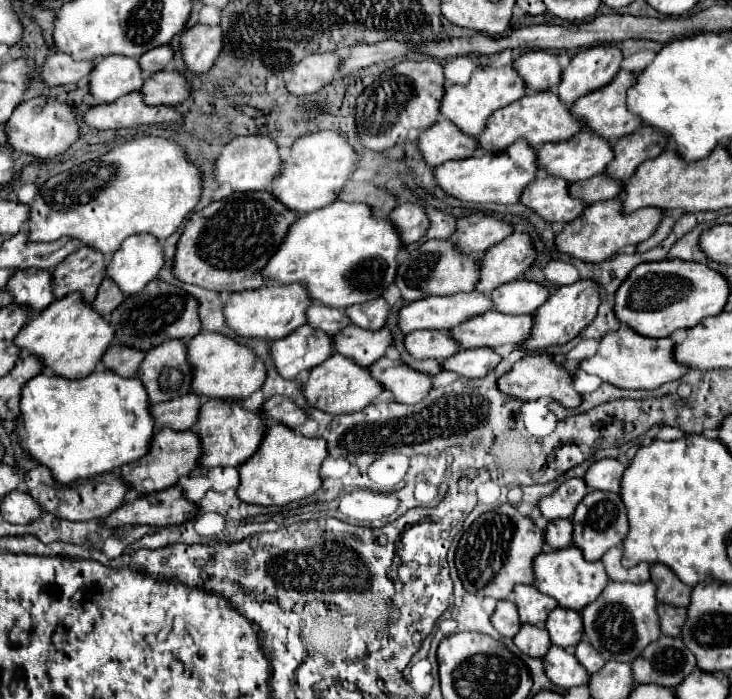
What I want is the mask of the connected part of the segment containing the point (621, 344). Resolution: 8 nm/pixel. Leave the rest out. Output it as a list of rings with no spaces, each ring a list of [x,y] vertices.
[[[617,330],[601,338],[599,350],[595,356],[581,362],[581,370],[587,374],[595,374],[605,382],[611,382],[619,388],[641,388],[641,390],[655,390],[667,382],[679,380],[689,368],[679,364],[673,358],[673,338],[649,338],[641,336],[635,330]]]

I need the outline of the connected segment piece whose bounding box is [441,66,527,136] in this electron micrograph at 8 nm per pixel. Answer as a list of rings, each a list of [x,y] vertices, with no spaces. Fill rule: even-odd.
[[[501,66],[501,68],[475,68],[469,84],[453,84],[445,90],[445,98],[441,102],[441,114],[461,126],[467,134],[481,134],[495,110],[501,110],[519,98],[527,94],[525,80],[519,76],[513,66]]]

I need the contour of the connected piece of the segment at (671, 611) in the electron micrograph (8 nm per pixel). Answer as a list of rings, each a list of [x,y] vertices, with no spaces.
[[[659,604],[657,614],[659,614],[659,624],[661,624],[661,634],[665,636],[681,634],[681,626],[685,622],[685,608],[673,608],[673,606]]]

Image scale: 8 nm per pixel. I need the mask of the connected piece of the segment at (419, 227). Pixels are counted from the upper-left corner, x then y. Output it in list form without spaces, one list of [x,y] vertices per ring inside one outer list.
[[[401,202],[391,214],[391,222],[395,228],[403,234],[401,240],[403,244],[413,244],[419,238],[423,238],[429,230],[429,216],[423,206],[411,204],[411,202]]]

